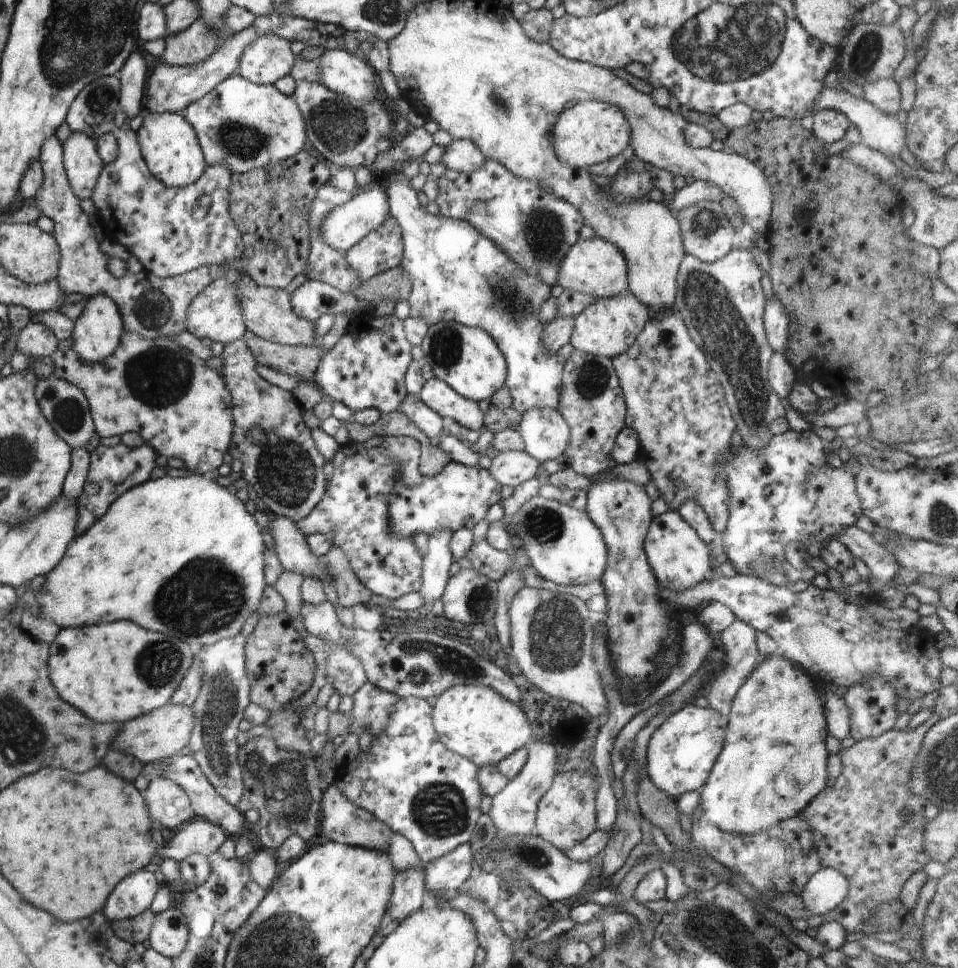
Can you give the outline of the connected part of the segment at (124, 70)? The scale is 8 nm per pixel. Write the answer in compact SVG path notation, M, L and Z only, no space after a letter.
M140 50L132 51L118 72L121 82L119 111L124 111L127 118L132 119L140 114L144 86L148 78L146 72L144 54L140 54Z

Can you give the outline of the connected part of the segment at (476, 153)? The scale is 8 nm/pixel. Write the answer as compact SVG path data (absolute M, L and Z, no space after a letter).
M453 139L441 156L441 162L447 169L466 174L474 172L487 160L480 149L468 139Z

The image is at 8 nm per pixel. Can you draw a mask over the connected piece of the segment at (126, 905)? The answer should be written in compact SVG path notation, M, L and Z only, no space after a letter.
M153 867L132 873L126 882L122 882L122 886L118 886L116 896L110 898L103 914L110 922L133 919L150 909L158 887Z

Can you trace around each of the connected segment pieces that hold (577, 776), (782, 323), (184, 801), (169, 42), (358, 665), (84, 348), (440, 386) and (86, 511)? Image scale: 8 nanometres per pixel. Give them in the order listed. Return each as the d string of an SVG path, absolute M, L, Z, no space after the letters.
M568 771L556 774L537 806L534 833L563 853L581 843L597 829L595 798L597 780L587 772Z
M768 299L763 314L763 325L774 353L786 355L789 348L789 313L778 299Z
M166 776L151 780L141 792L155 826L178 831L196 818L186 791Z
M196 19L186 30L166 38L162 60L177 67L198 64L217 49L217 36L203 21Z
M326 641L330 655L327 660L326 680L332 683L340 696L353 695L367 681L362 661L350 652Z
M98 293L88 300L84 310L75 320L72 349L91 366L94 363L106 361L106 358L114 354L121 342L121 337L124 335L124 324L120 307L113 298L110 298L110 295Z
M432 377L421 388L421 401L436 411L444 420L452 418L470 430L484 428L483 412L476 401L460 396L446 382Z
M124 443L106 447L98 445L90 453L90 466L84 481L82 492L77 498L79 510L77 516L77 534L81 535L90 528L104 513L108 507L123 492L146 482L151 478L151 472L156 466L155 460L158 454L148 444L141 444L138 448L127 447Z

